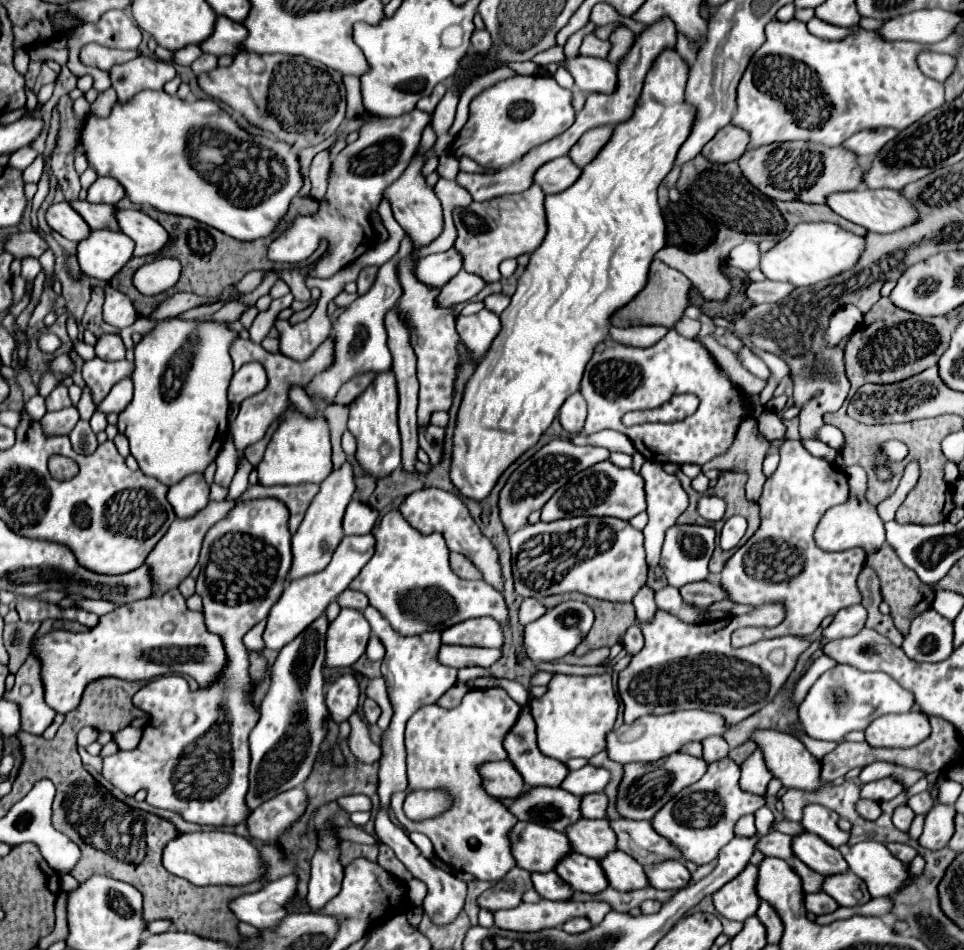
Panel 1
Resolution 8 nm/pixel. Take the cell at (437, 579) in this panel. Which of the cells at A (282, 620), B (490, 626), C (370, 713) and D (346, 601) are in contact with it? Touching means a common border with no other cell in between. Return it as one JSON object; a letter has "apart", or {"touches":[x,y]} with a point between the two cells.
{"A":{"touches":[367,560]},"B":{"touches":[470,619]},"C":"apart","D":{"touches":[362,592]}}

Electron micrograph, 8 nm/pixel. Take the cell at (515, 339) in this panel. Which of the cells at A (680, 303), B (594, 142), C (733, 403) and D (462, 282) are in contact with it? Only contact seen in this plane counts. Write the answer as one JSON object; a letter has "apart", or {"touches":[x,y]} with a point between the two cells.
{"A":{"touches":[629,300]},"B":{"touches":[600,149]},"C":{"touches":[589,360]},"D":"apart"}

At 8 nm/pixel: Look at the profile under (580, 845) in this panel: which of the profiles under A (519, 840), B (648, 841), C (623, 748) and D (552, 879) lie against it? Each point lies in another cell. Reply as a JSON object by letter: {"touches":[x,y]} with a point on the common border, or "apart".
{"A":{"touches":[568,841]},"B":{"touches":[614,834]},"C":"apart","D":"apart"}

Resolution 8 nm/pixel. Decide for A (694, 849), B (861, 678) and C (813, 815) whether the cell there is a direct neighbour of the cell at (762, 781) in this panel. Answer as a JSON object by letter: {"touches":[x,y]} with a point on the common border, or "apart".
{"A":{"touches":[742,789]},"B":"apart","C":"apart"}

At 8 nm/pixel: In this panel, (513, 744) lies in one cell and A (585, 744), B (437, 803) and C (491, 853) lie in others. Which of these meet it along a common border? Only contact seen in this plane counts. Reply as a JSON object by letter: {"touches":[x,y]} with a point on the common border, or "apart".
{"A":{"touches":[536,739]},"B":"apart","C":{"touches":[507,732]}}

